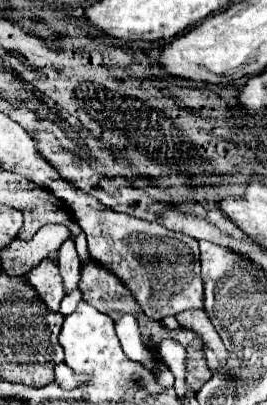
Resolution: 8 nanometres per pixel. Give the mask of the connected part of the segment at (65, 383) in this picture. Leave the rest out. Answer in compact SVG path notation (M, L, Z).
M65 363L55 367L55 383L59 383L63 389L73 389L75 383L79 383L79 381L85 381L85 377L83 375L75 375Z

